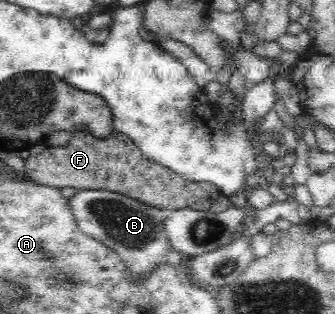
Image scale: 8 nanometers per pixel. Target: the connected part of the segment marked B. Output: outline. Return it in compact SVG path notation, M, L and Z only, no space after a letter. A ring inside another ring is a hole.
M78 190L67 199L67 203L77 225L89 237L104 243L117 256L121 256L127 264L128 273L136 275L136 279L145 277L149 271L153 271L153 267L165 263L165 253L170 247L163 223L171 210L149 207L126 195L103 190Z

